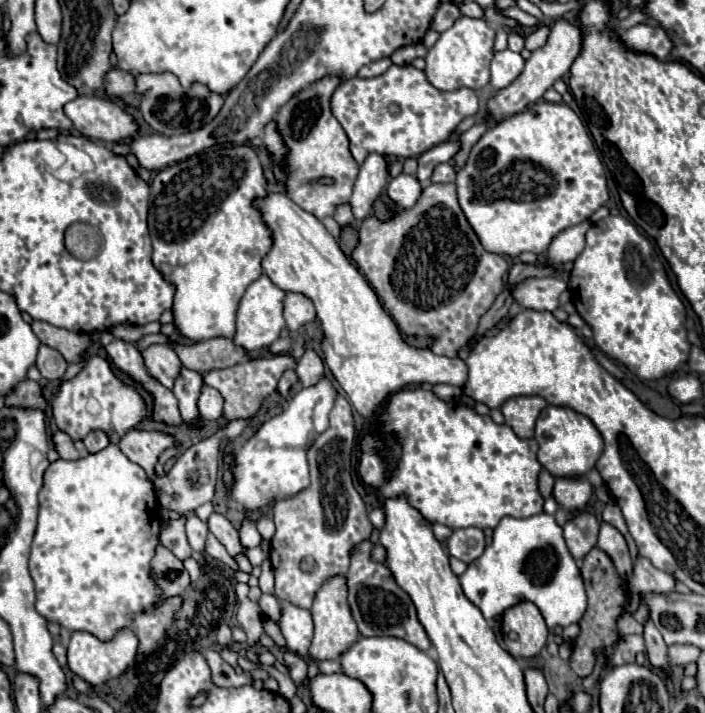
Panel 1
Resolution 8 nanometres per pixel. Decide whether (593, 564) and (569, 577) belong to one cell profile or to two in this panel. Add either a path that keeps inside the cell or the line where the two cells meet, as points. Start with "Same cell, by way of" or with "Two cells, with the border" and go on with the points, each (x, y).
Two cells, with the border (578, 623), (581, 621), (581, 618), (583, 617), (583, 614), (585, 613), (588, 604), (588, 598), (586, 595), (584, 582), (580, 573), (579, 564)

